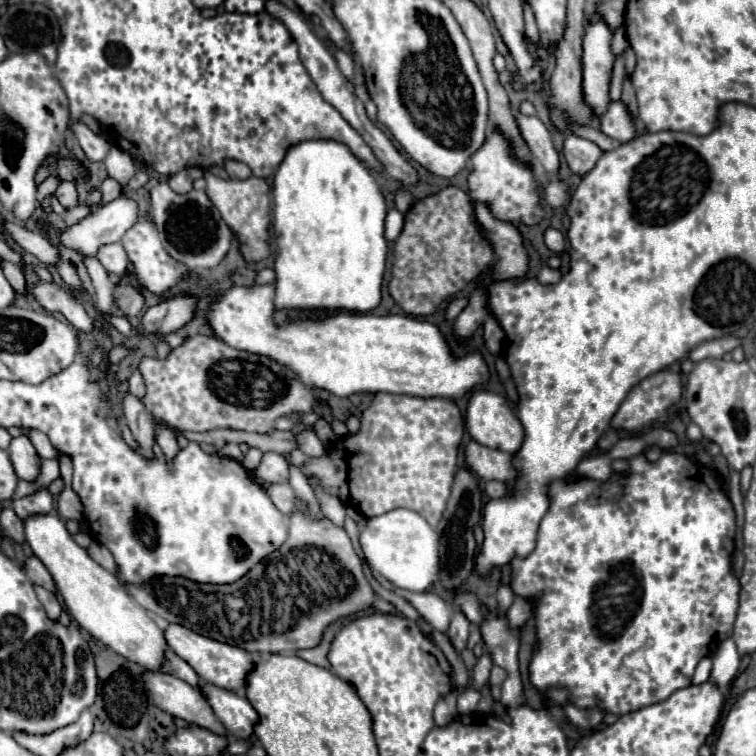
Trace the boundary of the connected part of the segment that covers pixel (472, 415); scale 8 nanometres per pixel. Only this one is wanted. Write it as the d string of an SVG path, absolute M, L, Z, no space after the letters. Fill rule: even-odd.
M478 391L470 397L468 411L466 411L466 427L468 427L468 431L470 431L470 435L476 443L490 447L490 449L516 453L522 447L522 441L524 441L522 423L514 415L508 401L502 395L496 395L496 393L490 393L490 391Z

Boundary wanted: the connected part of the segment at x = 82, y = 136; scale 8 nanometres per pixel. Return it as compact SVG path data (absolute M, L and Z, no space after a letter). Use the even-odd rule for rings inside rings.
M70 121L68 131L74 133L74 137L78 139L80 147L84 149L90 161L104 161L104 157L112 147L112 143L104 135L94 135L94 131L90 131L90 127L84 125L82 121Z

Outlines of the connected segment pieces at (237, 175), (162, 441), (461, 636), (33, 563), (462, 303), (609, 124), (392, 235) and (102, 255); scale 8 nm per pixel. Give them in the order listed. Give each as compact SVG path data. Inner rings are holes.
M226 161L224 163L224 169L230 175L230 179L248 179L248 177L252 177L250 167L246 167L240 161Z
M160 423L156 427L156 443L160 445L160 449L164 453L164 461L166 463L172 463L174 455L178 455L178 451L180 451L180 447L176 443L176 433L168 425Z
M454 611L452 615L452 623L450 623L450 631L448 637L452 639L454 647L458 649L458 653L466 647L466 639L468 639L468 631L470 631L470 621L462 615L462 611Z
M28 557L26 561L24 561L24 573L28 575L28 579L34 583L34 585L42 585L44 589L48 589L48 591L56 591L56 585L54 585L54 581L52 581L52 575L48 573L48 569L44 567L44 563L38 559L38 557Z
M458 298L451 300L445 310L445 317L450 321L454 320L464 309L464 307L467 306L467 304L467 298Z
M620 101L608 105L606 113L600 115L596 129L600 129L604 135L608 135L612 139L630 141L636 137L636 127L632 123L632 117L630 117L628 109L624 107L624 103L620 103Z
M390 209L386 215L386 239L394 241L404 225L404 215L398 209Z
M120 243L102 245L96 257L104 265L104 269L110 273L124 273L128 269L128 255Z

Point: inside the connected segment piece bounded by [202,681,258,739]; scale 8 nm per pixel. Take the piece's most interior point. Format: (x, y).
(233, 710)

